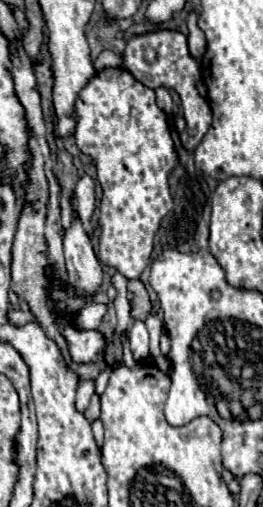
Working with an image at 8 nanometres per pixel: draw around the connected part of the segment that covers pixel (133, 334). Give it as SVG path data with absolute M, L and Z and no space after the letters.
M134 321L128 329L128 339L130 339L130 349L134 359L140 363L148 357L148 331L144 321Z

